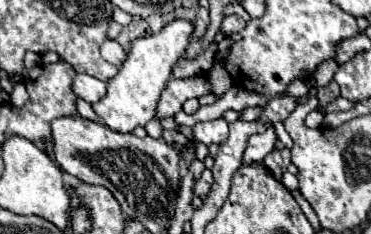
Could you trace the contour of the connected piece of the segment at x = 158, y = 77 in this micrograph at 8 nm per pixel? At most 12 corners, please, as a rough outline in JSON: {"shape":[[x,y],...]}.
{"shape":[[190,20],[132,42],[92,104],[108,128],[154,118],[172,66],[190,44]]}

